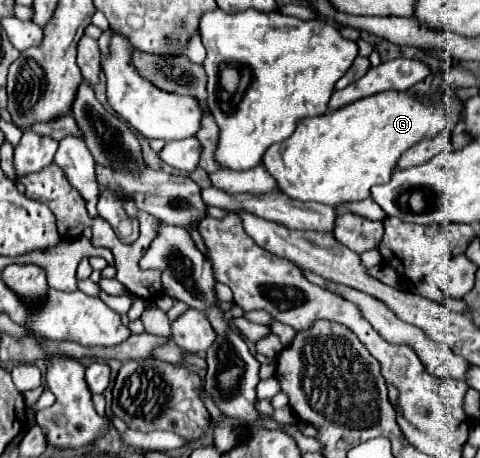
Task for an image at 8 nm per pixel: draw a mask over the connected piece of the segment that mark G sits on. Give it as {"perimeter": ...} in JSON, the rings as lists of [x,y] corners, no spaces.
{"perimeter":[[[386,91],[386,93],[374,95],[370,99],[354,101],[338,111],[328,111],[326,115],[300,119],[296,123],[292,137],[288,137],[286,141],[282,141],[282,143],[270,147],[270,151],[266,151],[264,167],[276,179],[278,189],[282,193],[286,193],[290,199],[298,199],[304,203],[316,201],[316,203],[324,203],[324,205],[330,205],[336,209],[344,203],[362,201],[362,199],[370,197],[370,187],[388,183],[400,155],[406,149],[410,149],[414,143],[418,143],[418,139],[438,135],[438,133],[450,129],[454,123],[454,115],[456,115],[456,119],[460,119],[460,113],[448,103],[436,105],[436,103],[422,101],[422,97],[414,97],[408,93],[398,93],[398,91],[388,93]]]}

